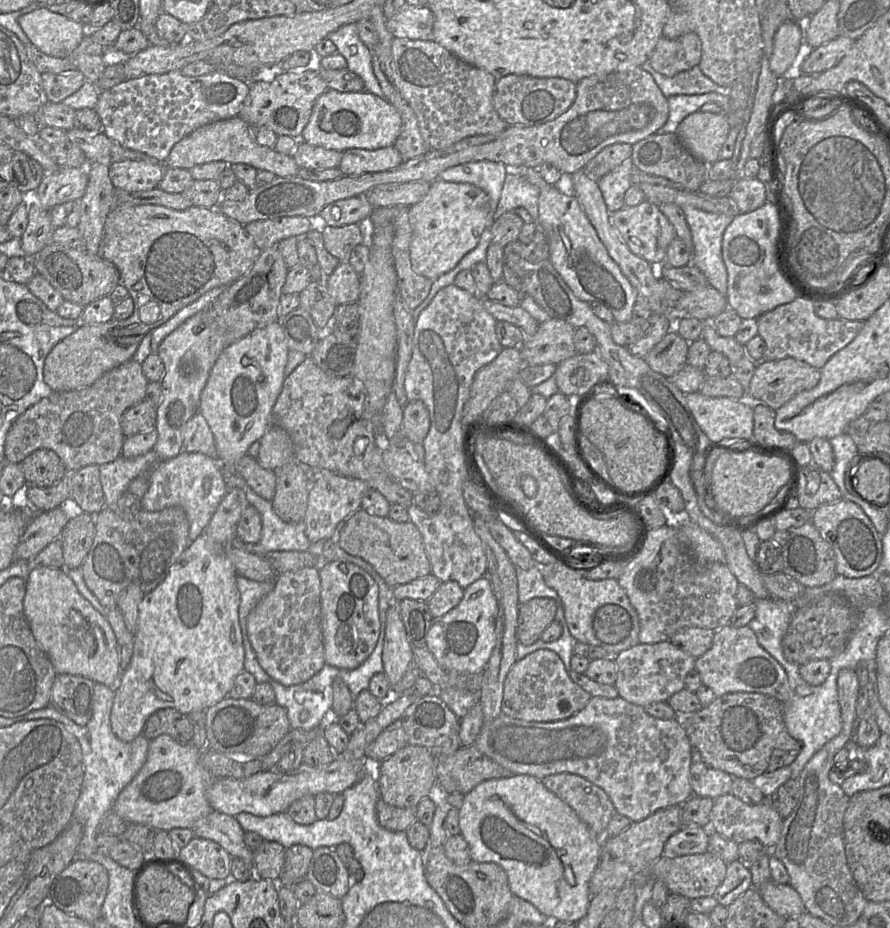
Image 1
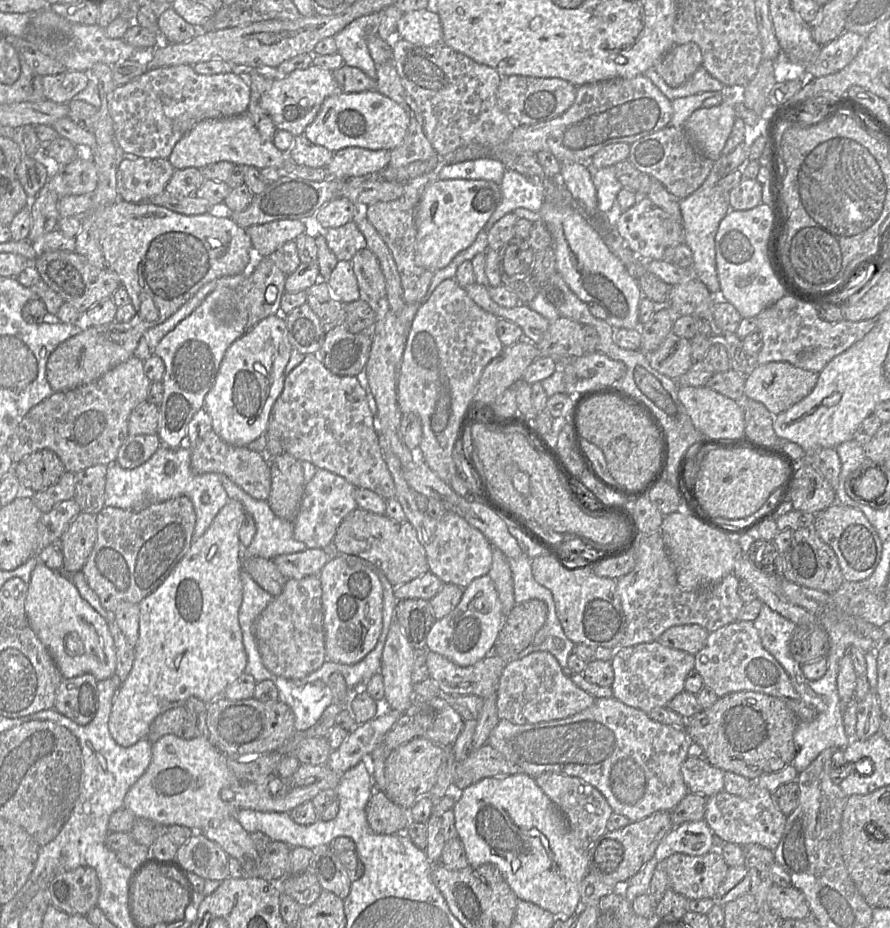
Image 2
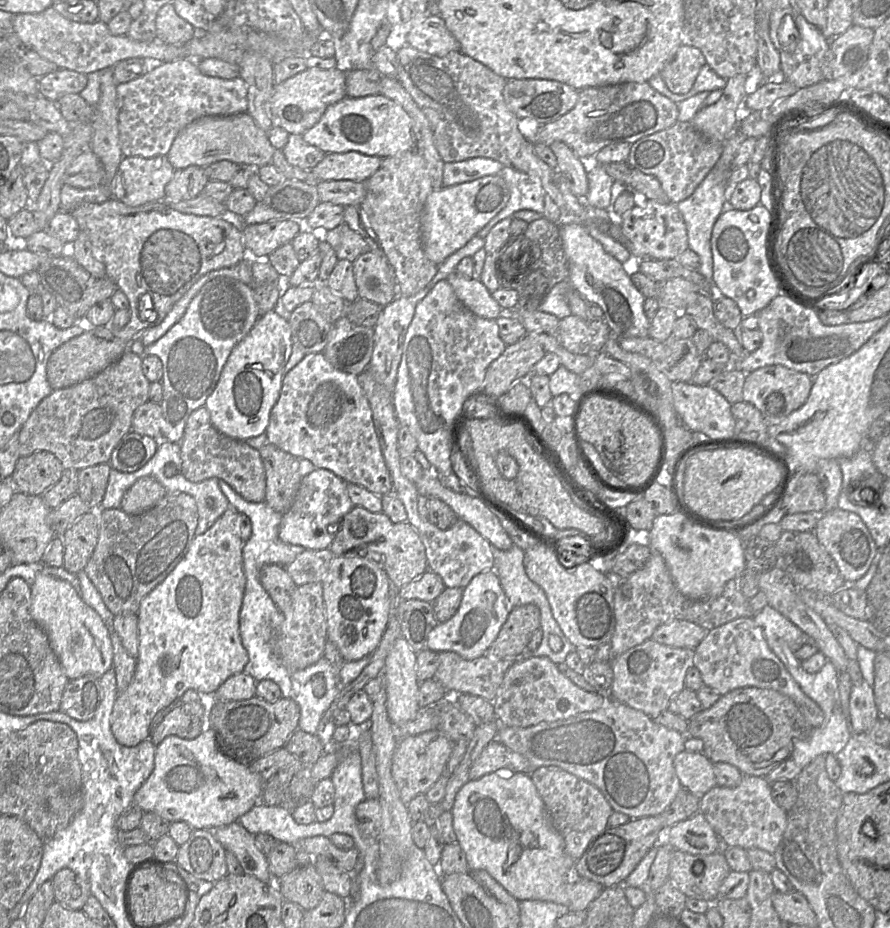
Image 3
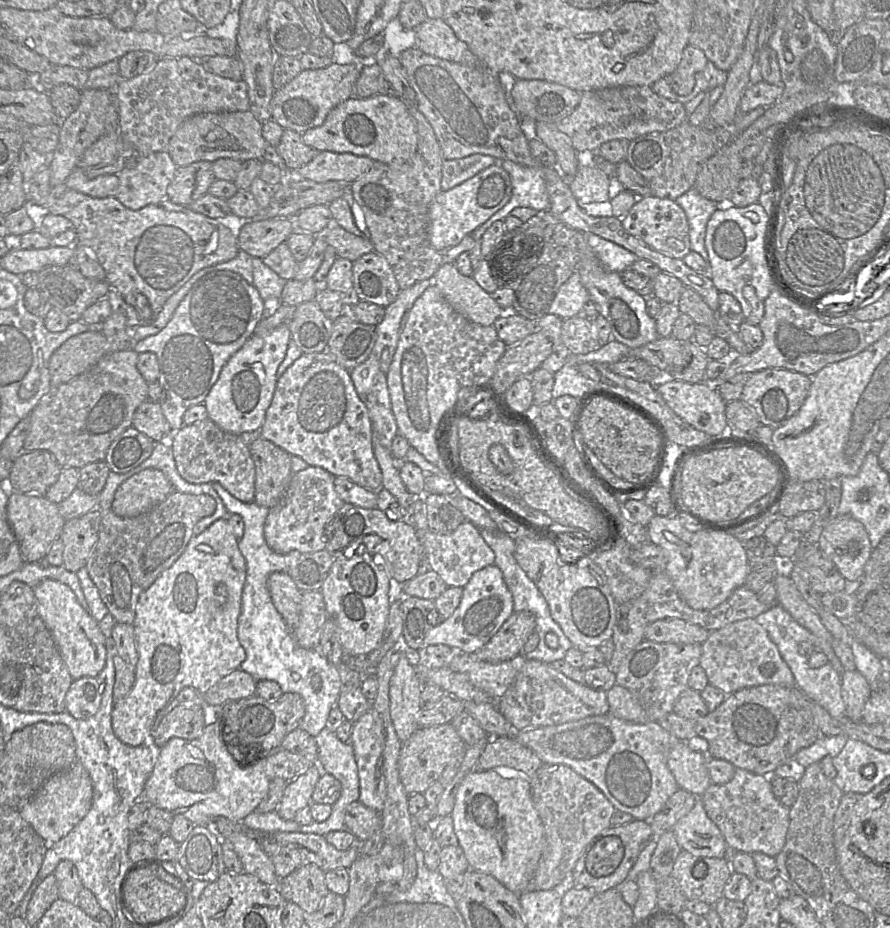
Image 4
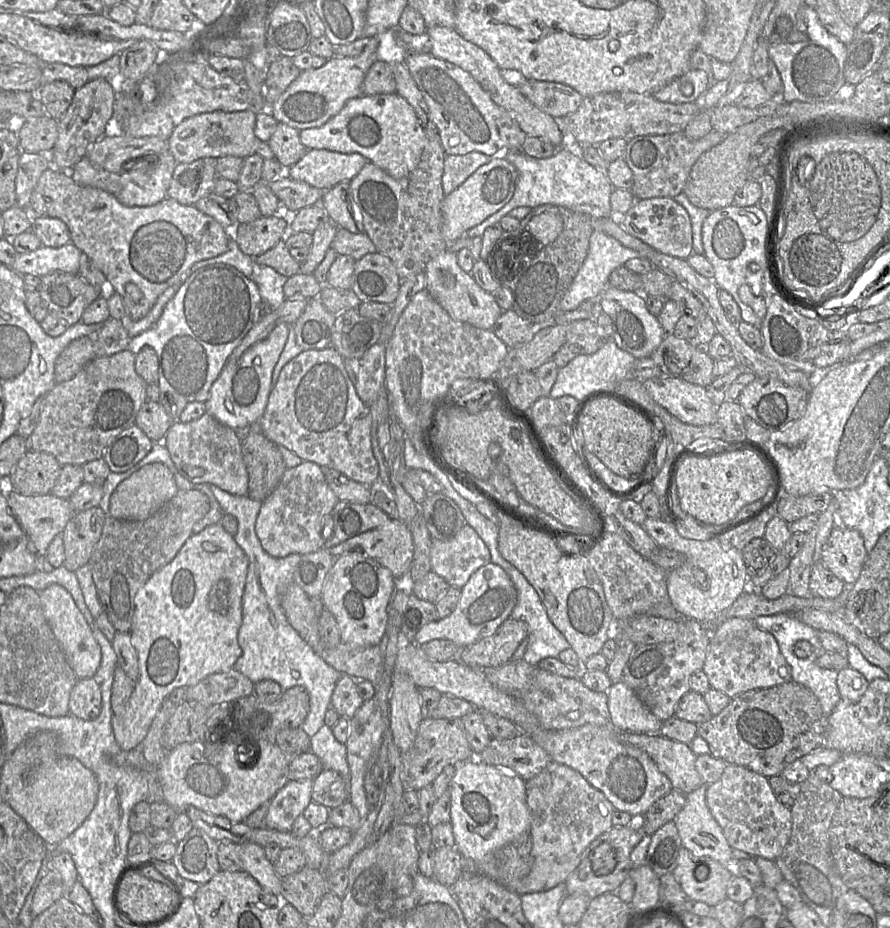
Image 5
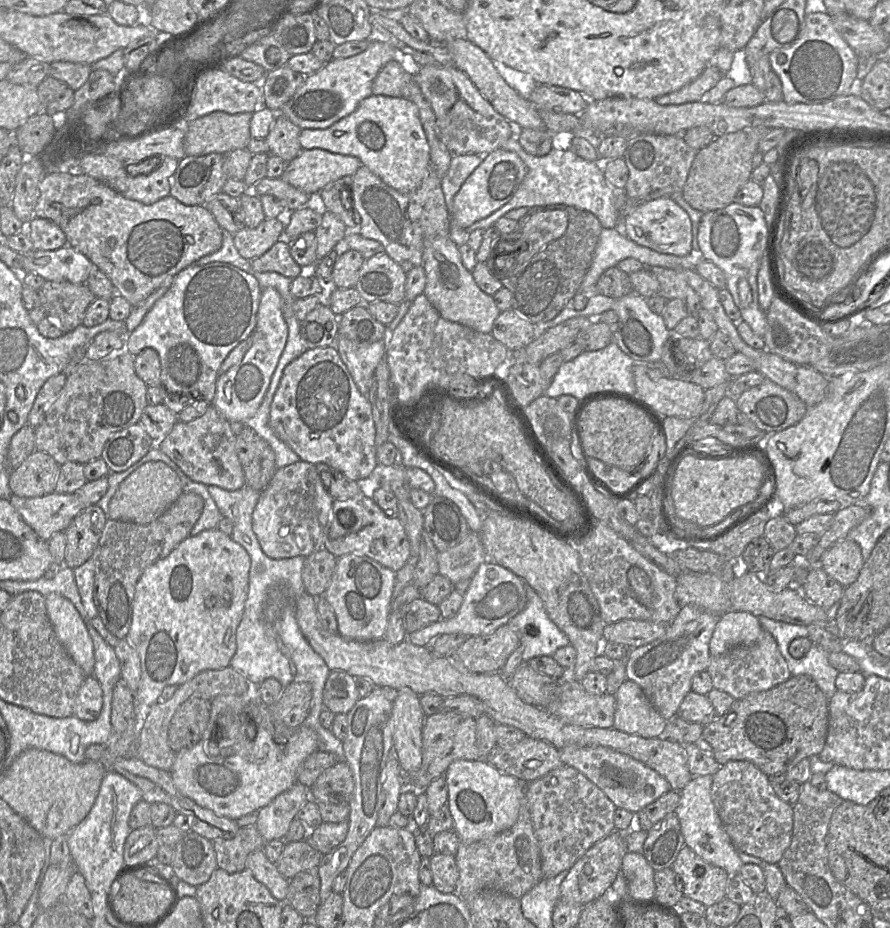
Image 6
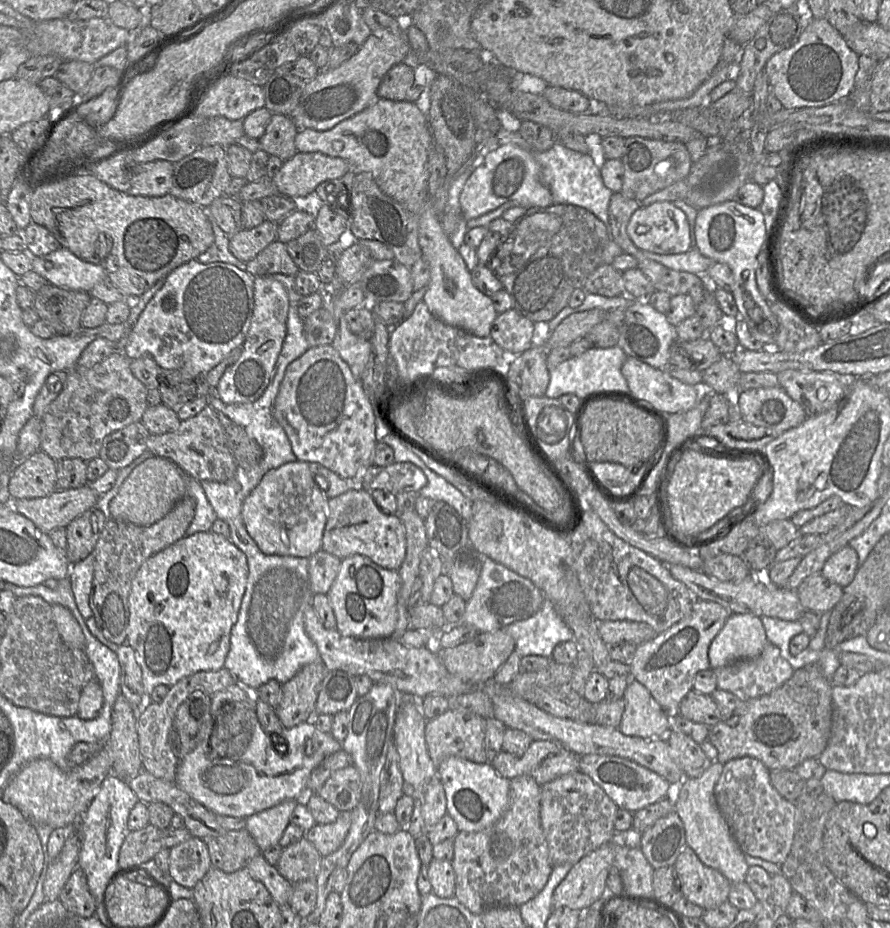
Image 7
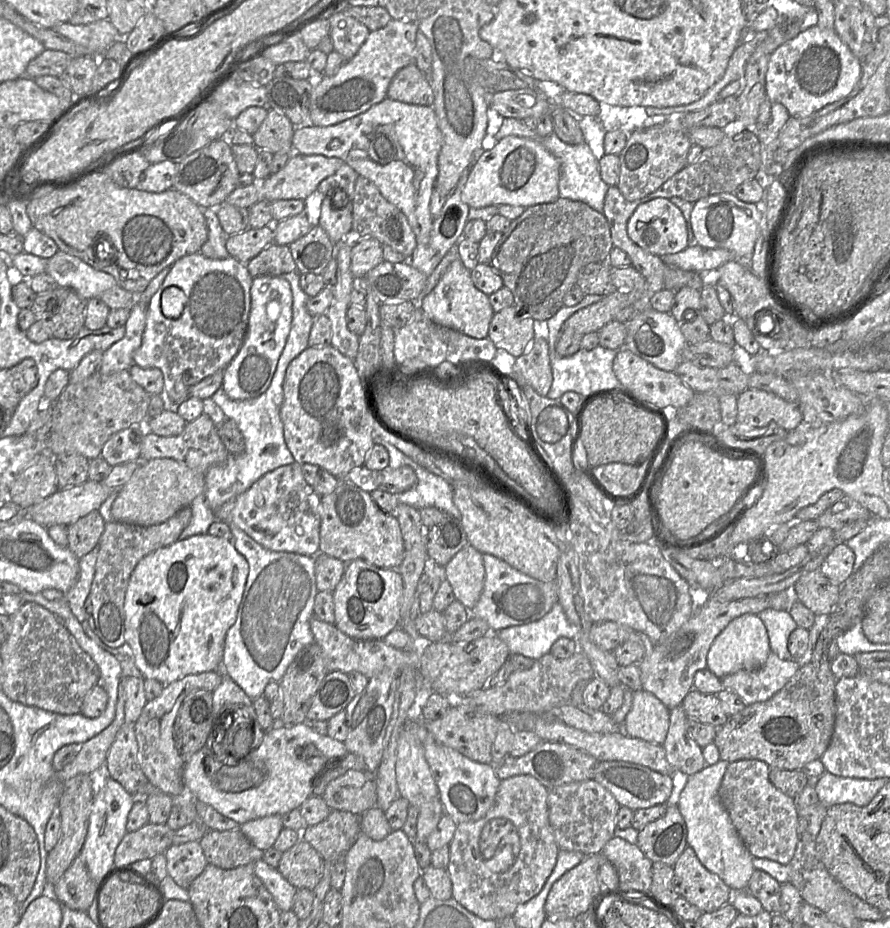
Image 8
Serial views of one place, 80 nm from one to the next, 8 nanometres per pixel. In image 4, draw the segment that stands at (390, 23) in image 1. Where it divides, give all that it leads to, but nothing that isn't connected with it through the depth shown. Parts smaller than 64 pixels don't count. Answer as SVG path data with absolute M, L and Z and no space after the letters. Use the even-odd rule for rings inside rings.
M427 18L415 31L415 47L424 53L469 67L483 66L467 44L456 37L443 18Z

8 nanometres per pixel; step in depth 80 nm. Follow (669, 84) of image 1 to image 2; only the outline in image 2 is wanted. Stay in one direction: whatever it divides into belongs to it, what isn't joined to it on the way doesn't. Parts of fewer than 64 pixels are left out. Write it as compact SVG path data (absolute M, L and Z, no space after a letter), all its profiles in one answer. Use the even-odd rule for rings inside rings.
M701 66L680 87L668 86L654 68L648 69L644 75L670 100L688 97L703 92L722 92L726 87L717 79L713 78L707 70Z

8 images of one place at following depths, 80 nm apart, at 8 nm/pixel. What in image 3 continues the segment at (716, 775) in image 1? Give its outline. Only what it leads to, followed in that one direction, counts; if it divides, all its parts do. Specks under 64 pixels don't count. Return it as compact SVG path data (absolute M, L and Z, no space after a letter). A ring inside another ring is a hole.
M683 750L675 756L674 768L682 788L700 798L717 785L714 764L704 753Z

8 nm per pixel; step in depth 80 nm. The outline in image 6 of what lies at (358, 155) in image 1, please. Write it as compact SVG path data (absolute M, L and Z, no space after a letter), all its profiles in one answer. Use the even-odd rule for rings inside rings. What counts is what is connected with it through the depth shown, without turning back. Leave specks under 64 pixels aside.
M317 148L303 149L286 164L281 178L293 187L314 195L340 178L353 176L361 166L361 161L354 156Z

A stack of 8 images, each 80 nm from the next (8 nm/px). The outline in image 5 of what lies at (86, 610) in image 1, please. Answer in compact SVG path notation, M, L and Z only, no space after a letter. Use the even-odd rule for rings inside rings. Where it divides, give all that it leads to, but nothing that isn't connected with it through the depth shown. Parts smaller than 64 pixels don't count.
M58 584L39 592L44 617L78 679L93 678L101 664L101 648L71 594Z

